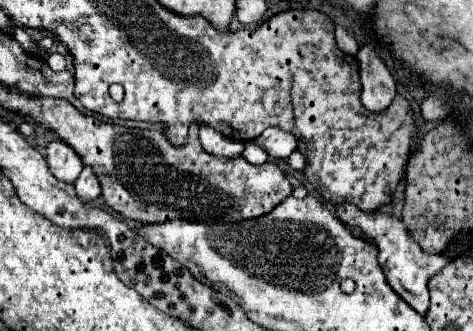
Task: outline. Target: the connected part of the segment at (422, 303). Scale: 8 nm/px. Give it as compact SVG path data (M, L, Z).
M343 204L343 212L335 212L335 216L343 222L343 224L349 224L349 226L359 226L369 238L375 240L377 248L379 248L379 264L383 268L383 274L385 274L385 280L387 284L393 288L393 292L397 292L415 312L419 314L425 314L427 308L429 308L429 292L427 292L427 282L433 274L437 274L447 262L449 258L445 256L433 256L433 254L427 254L423 252L417 242L409 236L407 228L403 226L401 220L393 218L391 214L385 214L385 212L373 212L373 214L367 214L367 212L361 212L359 208L351 206L351 204Z

